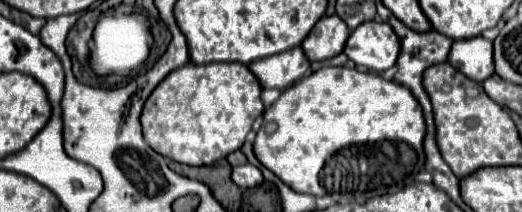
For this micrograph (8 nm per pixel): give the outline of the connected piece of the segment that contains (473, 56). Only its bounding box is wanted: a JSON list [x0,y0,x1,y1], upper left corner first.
[448,36,494,82]

